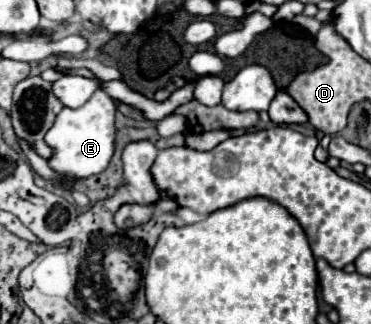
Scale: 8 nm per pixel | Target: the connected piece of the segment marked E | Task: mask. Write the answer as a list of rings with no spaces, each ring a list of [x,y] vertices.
[[[95,90],[95,94],[81,108],[63,108],[55,118],[53,128],[47,132],[47,144],[55,150],[49,166],[77,178],[89,178],[103,172],[115,152],[115,110],[113,98],[109,98],[103,90]]]

